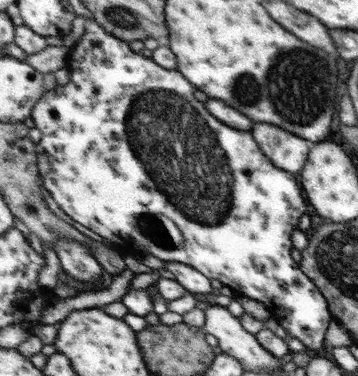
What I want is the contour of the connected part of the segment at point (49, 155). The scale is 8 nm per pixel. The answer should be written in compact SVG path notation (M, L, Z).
M94 17L86 19L85 30L81 40L74 45L69 57L68 70L70 71L69 82L65 85L56 85L53 90L48 90L41 97L33 109L32 119L34 125L41 132L38 143L39 168L44 188L49 192L54 201L65 214L92 232L100 235L117 247L118 253L130 257L144 257L147 253L164 262L177 261L194 266L198 271L206 274L210 279L220 281L223 286L230 288L235 296L246 296L250 300L262 302L269 315L276 319L285 333L292 335L308 349L313 349L320 354L328 356L328 348L324 344L323 337L330 323L330 307L320 289L312 283L312 280L298 269L296 261L290 257L290 238L298 226L298 219L302 213L306 213L306 203L302 199L302 191L296 185L296 177L282 169L276 169L264 155L258 143L254 141L254 135L250 131L238 131L234 127L224 125L218 121L210 111L204 107L202 101L194 97L194 85L180 73L180 71L168 71L156 61L138 54L130 49L130 45L118 36L112 35L105 30Z

